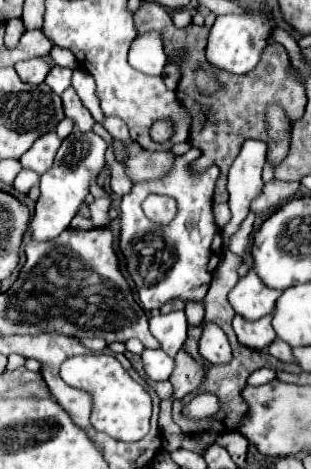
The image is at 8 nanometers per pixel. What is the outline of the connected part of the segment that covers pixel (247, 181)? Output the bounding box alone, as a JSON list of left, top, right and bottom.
[221,139,267,241]

